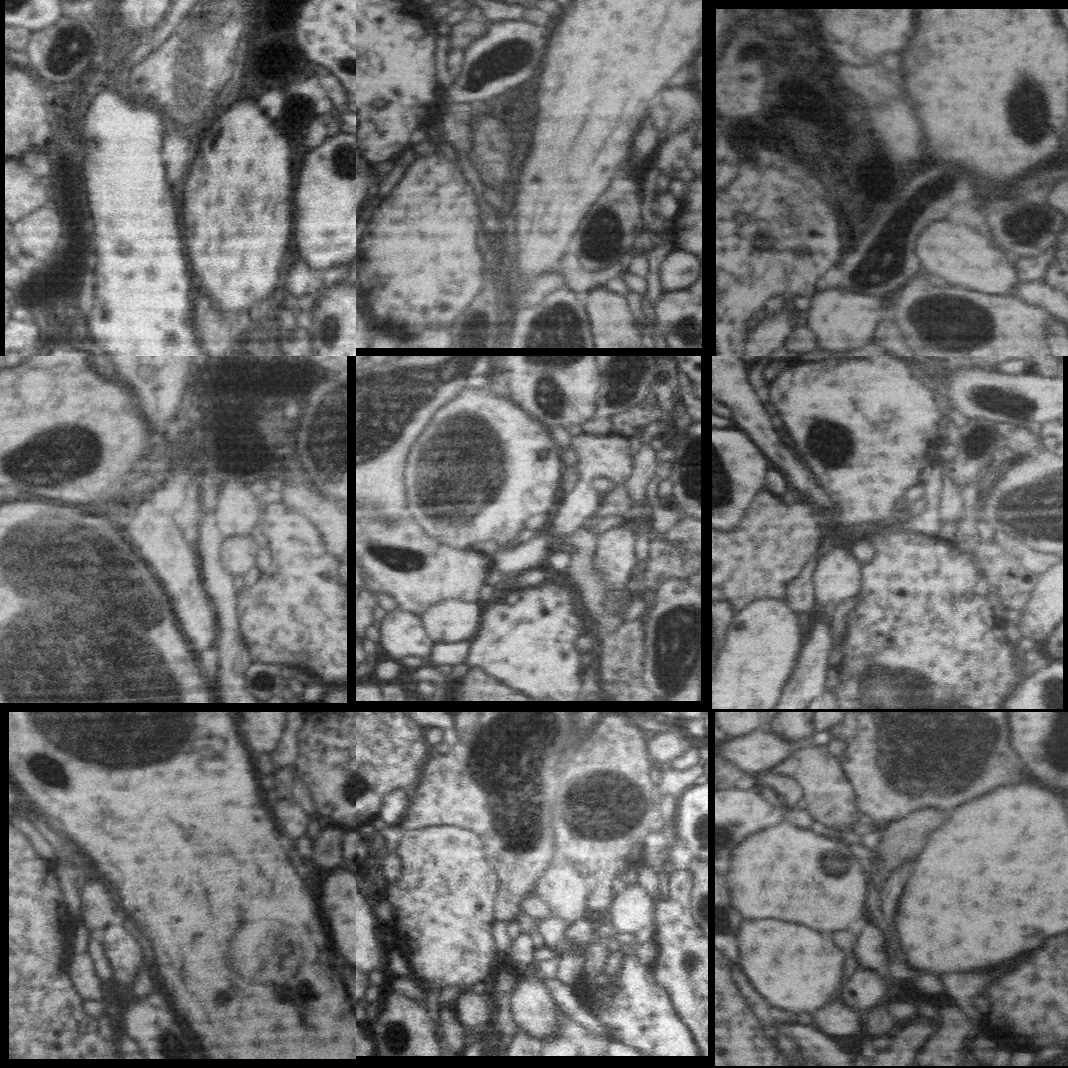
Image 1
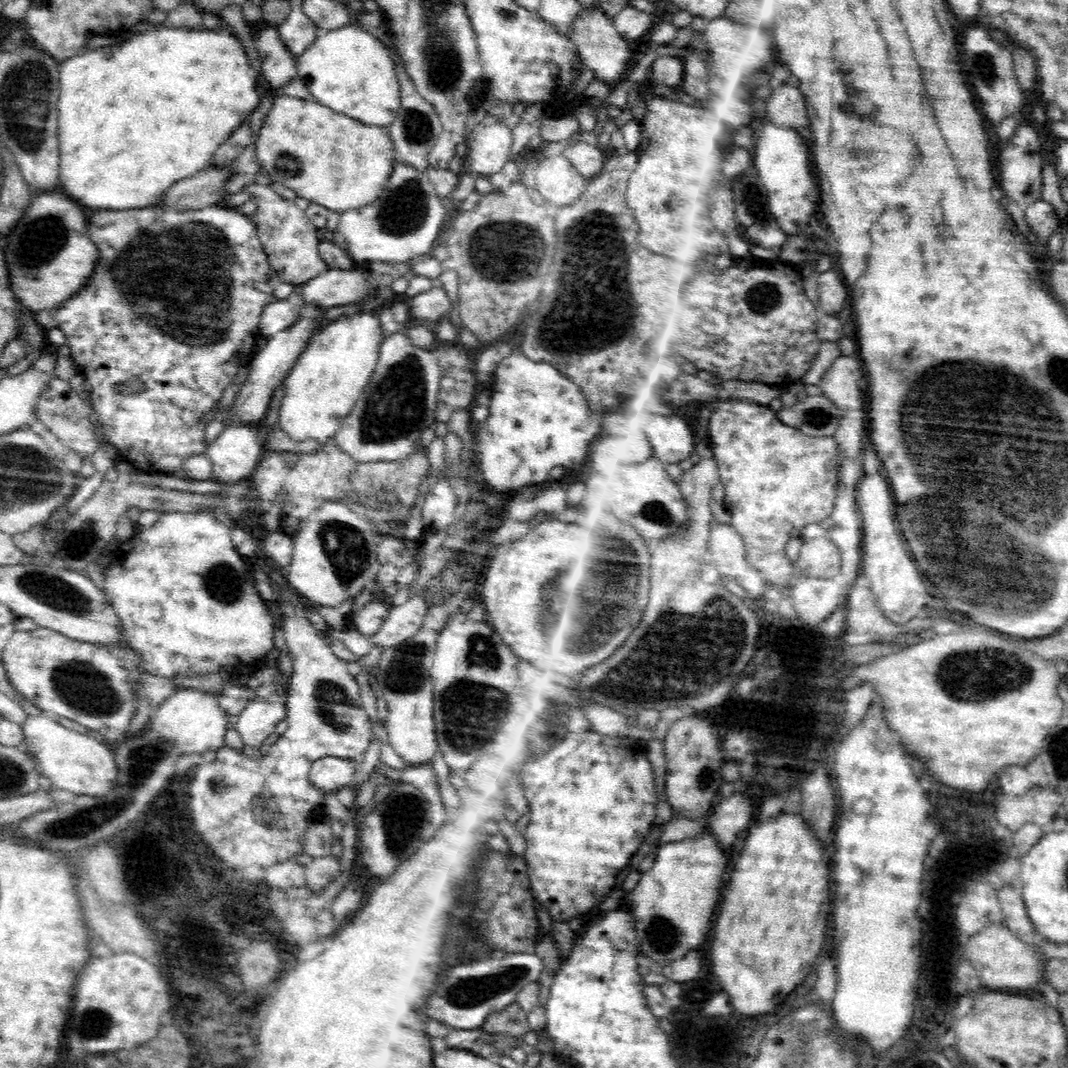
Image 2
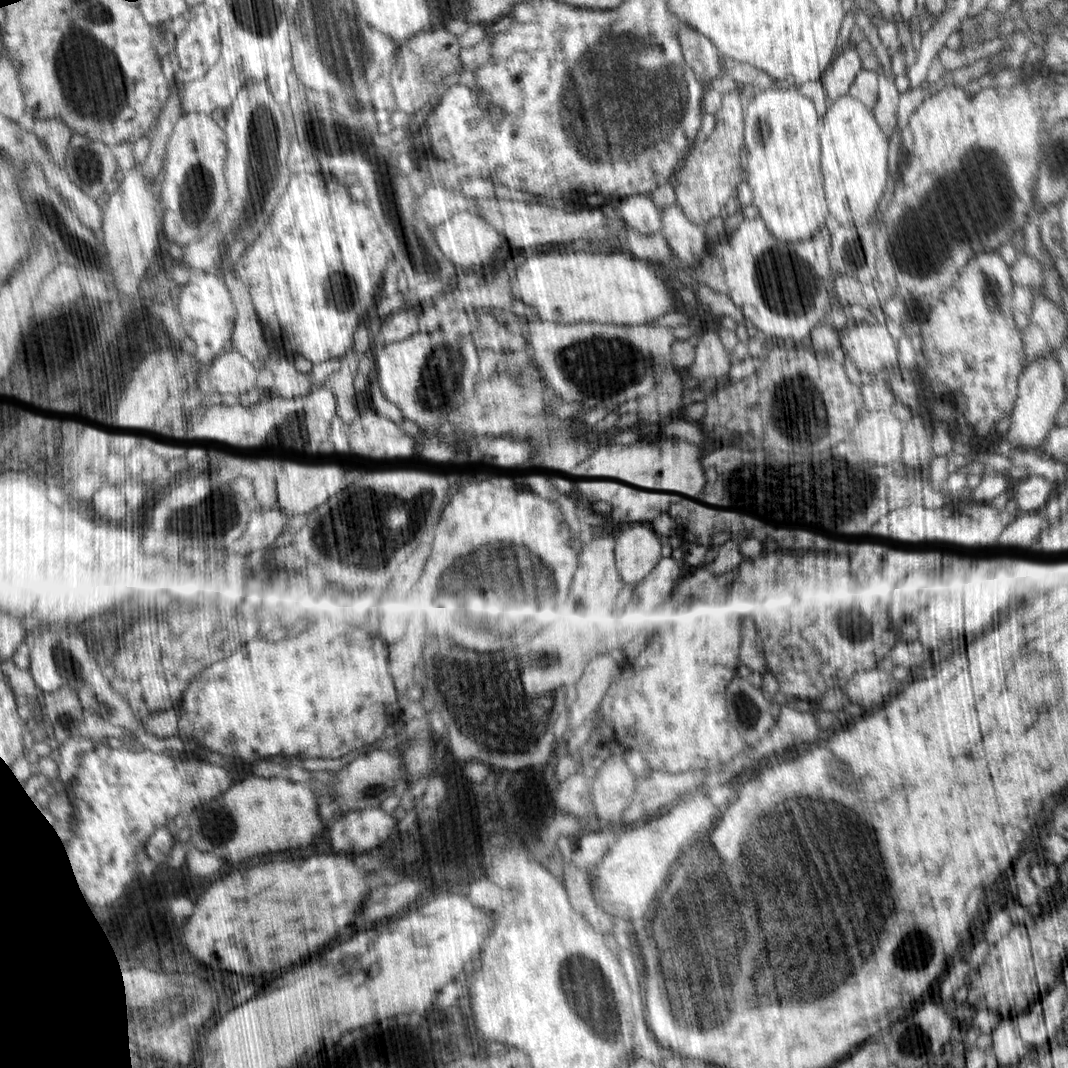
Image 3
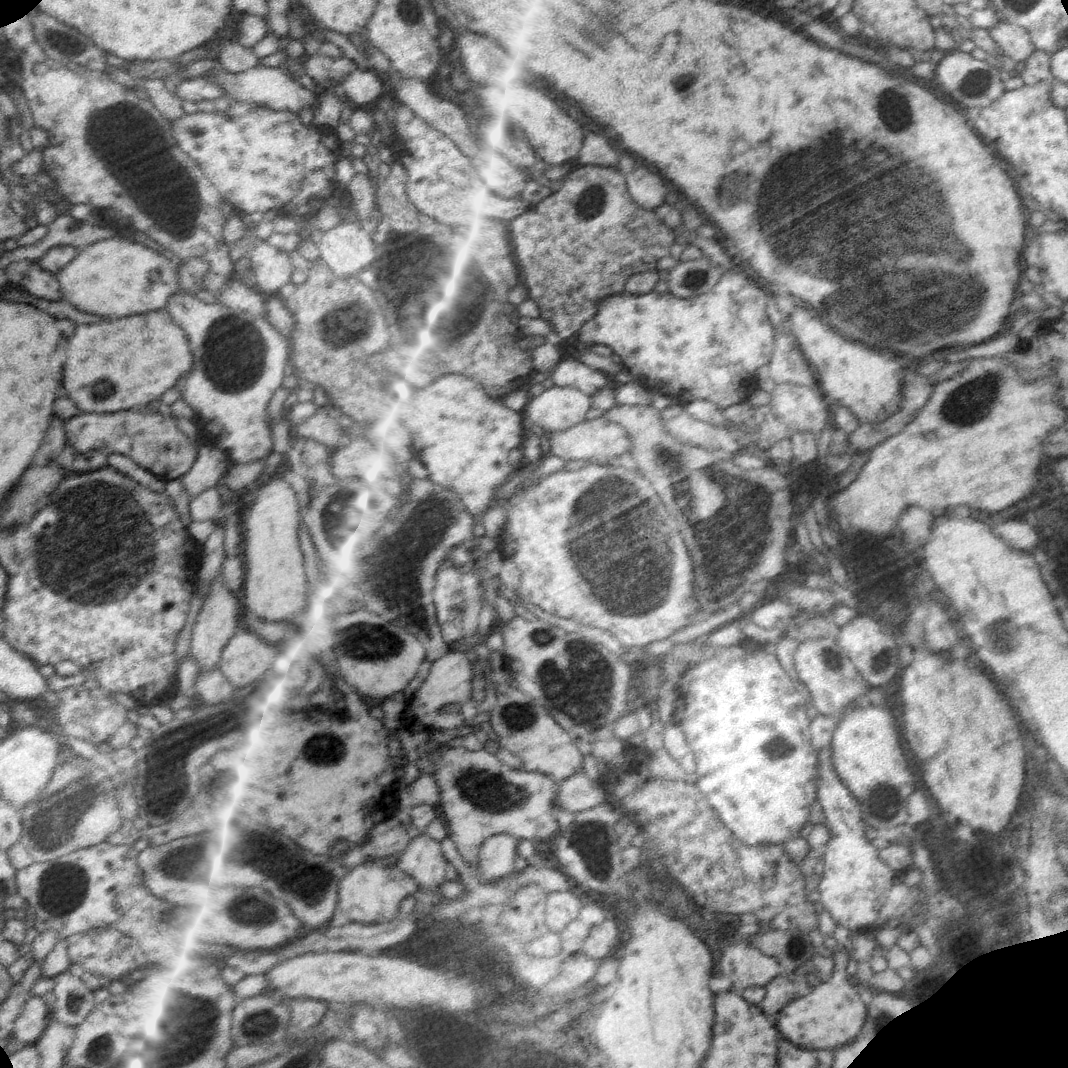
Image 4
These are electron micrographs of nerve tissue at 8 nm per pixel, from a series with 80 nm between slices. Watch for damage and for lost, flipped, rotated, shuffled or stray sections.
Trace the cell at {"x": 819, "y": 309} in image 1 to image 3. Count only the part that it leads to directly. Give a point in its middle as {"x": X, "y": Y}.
{"x": 207, "y": 311}

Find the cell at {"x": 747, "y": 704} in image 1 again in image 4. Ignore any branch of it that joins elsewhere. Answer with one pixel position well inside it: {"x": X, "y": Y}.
{"x": 274, "y": 582}

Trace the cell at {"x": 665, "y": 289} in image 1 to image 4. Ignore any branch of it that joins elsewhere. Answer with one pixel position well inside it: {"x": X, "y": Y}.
{"x": 497, "y": 852}

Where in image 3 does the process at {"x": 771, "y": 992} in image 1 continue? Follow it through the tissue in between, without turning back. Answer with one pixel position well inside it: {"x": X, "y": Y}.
{"x": 853, "y": 149}

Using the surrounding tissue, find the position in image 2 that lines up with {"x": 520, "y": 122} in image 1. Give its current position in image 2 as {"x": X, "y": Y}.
{"x": 471, "y": 925}

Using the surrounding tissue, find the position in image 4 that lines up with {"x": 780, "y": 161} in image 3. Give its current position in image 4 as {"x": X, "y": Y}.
{"x": 132, "y": 360}

